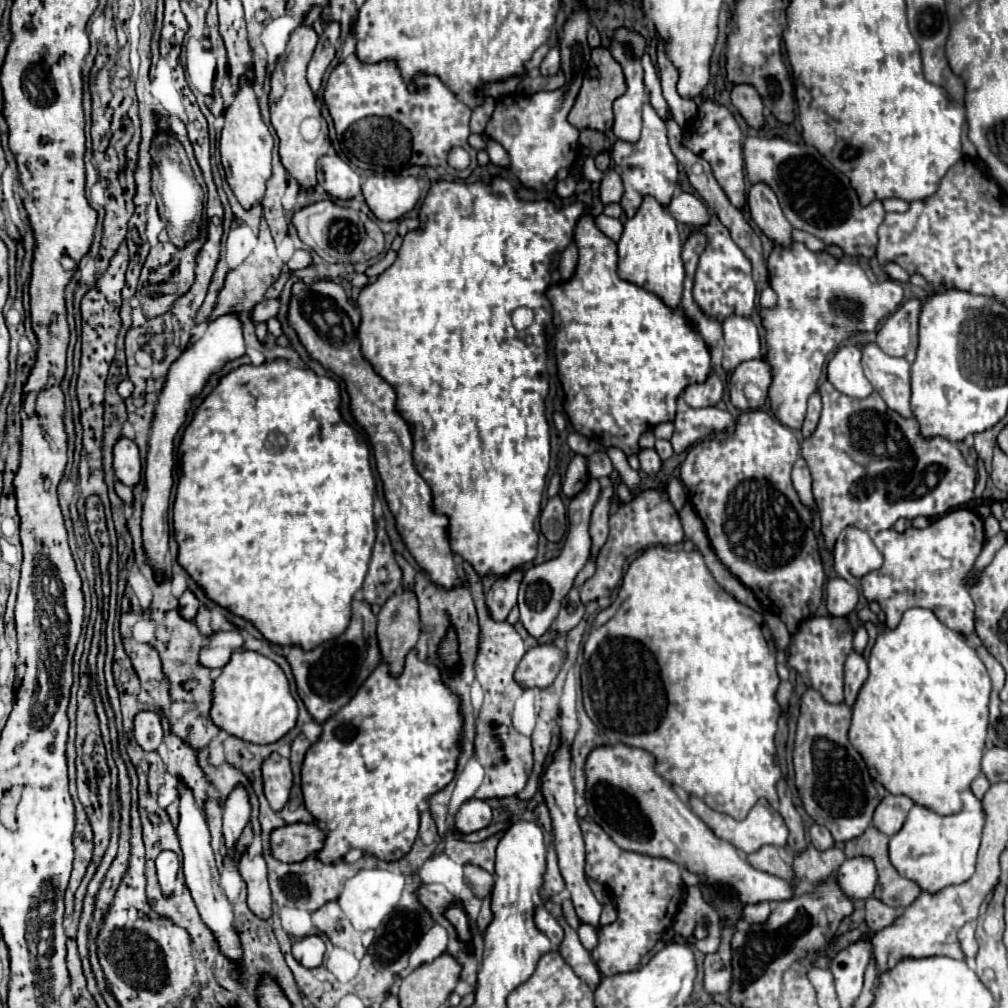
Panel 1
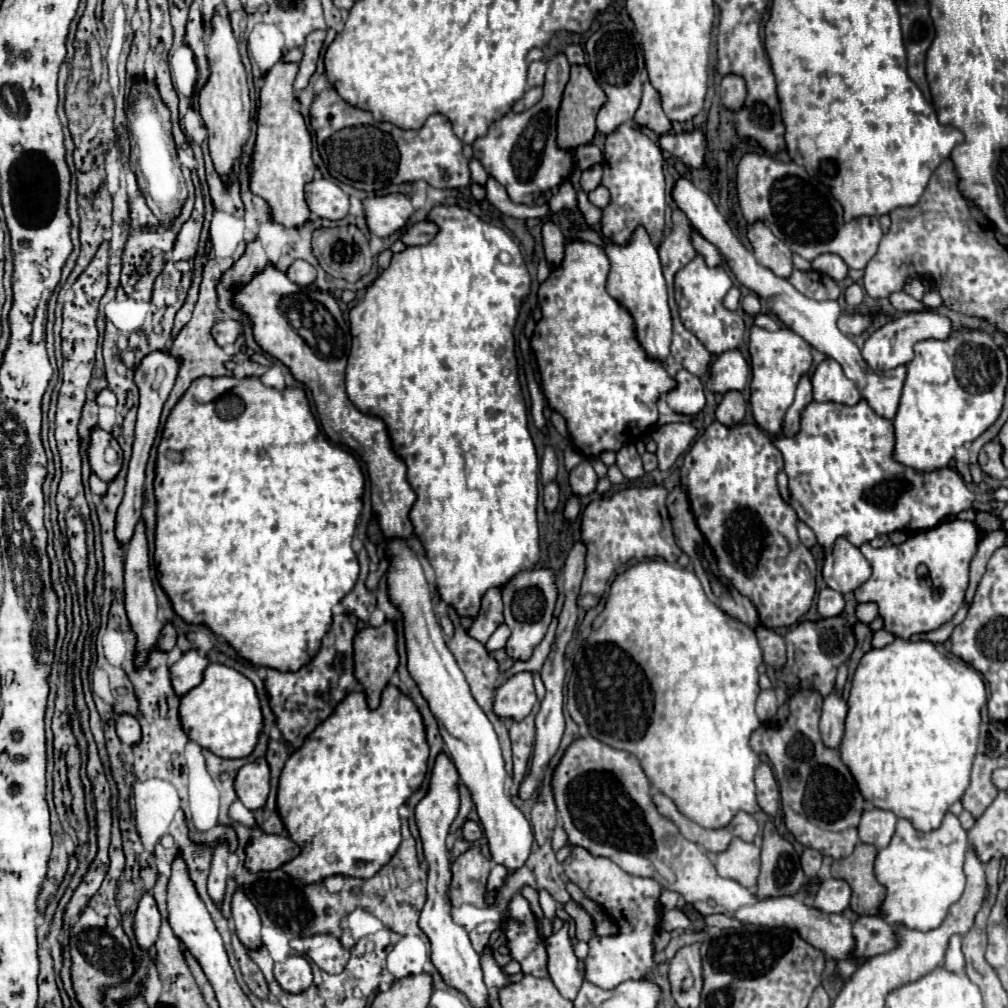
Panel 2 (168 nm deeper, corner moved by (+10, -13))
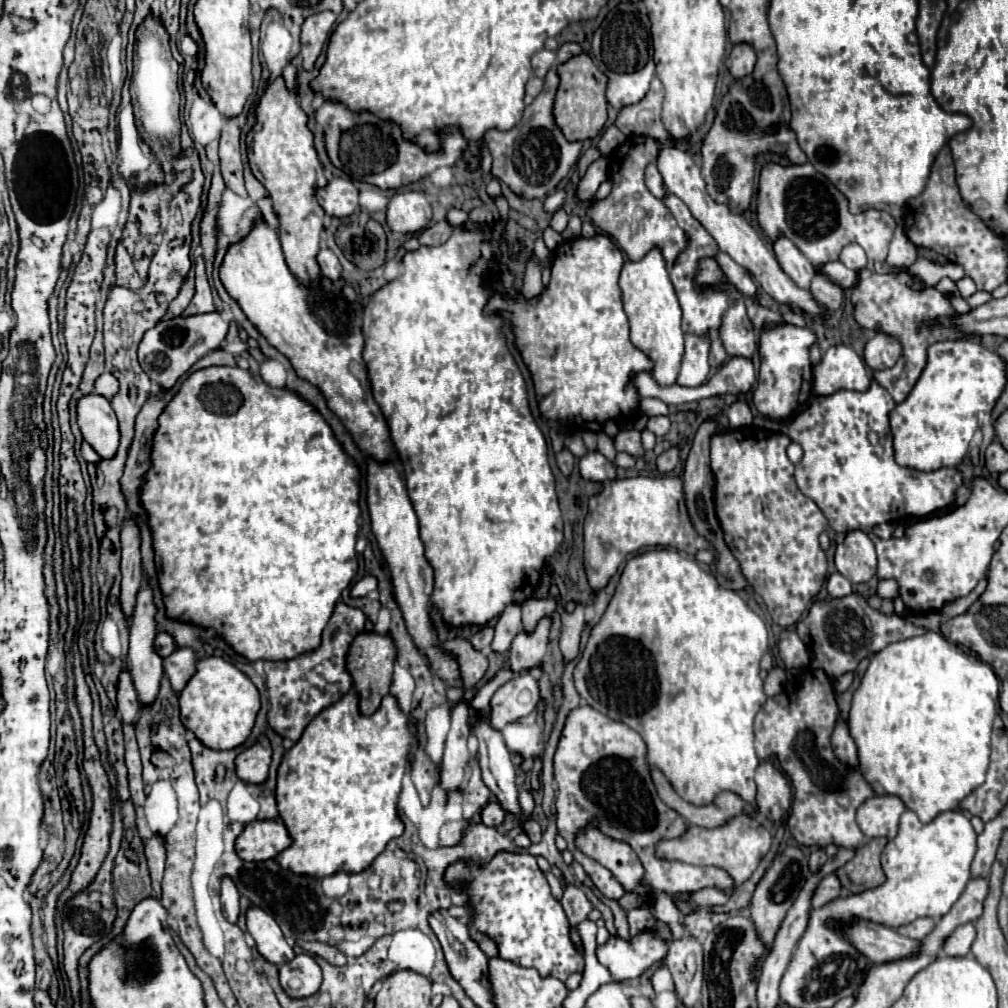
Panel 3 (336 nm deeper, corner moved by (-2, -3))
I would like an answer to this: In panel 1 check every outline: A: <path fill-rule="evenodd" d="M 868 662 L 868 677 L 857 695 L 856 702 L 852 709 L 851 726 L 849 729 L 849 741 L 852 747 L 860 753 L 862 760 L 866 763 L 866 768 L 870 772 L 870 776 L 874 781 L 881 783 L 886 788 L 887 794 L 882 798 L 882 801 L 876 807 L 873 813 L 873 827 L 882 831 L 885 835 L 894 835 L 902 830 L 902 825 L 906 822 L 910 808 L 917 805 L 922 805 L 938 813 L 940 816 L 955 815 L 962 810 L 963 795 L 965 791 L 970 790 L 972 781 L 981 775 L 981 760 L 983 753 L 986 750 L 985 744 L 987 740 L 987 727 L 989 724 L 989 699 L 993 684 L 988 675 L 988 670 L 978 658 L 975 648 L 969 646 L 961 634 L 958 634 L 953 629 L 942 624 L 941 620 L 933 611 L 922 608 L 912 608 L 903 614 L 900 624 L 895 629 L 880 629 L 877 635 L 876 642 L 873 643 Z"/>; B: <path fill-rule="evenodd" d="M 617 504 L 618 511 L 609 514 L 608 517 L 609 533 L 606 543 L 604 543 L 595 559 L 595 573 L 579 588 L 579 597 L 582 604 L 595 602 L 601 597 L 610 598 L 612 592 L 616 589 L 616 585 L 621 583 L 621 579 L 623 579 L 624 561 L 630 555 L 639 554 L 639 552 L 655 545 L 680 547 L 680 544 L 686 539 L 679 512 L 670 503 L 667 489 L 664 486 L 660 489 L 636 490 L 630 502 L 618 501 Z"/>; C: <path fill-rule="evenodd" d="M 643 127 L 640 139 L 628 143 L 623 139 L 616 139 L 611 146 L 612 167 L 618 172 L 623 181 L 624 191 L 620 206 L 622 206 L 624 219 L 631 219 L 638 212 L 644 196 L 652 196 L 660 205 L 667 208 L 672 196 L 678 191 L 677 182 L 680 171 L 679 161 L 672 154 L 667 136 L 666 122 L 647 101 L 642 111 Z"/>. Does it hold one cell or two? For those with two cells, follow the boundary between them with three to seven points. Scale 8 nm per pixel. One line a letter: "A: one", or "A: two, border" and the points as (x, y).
A: two, border (887, 793), (905, 794), (915, 803)
B: one
C: one

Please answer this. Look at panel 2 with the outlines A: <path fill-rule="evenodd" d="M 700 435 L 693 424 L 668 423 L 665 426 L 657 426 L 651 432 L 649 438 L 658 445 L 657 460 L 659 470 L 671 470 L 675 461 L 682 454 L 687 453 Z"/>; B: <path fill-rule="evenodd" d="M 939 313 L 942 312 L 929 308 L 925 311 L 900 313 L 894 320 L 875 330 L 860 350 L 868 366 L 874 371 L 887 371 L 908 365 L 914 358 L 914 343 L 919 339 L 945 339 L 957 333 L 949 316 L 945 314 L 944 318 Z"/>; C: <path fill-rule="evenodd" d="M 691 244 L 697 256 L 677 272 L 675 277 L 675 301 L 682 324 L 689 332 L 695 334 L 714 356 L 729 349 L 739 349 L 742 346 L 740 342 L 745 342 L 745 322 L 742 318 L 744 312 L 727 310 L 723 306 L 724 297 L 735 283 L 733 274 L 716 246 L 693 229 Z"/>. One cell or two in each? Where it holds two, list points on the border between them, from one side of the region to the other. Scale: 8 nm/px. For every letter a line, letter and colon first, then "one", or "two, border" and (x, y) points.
A: one
B: one
C: two, border (697, 255), (700, 254), (708, 266), (723, 263)

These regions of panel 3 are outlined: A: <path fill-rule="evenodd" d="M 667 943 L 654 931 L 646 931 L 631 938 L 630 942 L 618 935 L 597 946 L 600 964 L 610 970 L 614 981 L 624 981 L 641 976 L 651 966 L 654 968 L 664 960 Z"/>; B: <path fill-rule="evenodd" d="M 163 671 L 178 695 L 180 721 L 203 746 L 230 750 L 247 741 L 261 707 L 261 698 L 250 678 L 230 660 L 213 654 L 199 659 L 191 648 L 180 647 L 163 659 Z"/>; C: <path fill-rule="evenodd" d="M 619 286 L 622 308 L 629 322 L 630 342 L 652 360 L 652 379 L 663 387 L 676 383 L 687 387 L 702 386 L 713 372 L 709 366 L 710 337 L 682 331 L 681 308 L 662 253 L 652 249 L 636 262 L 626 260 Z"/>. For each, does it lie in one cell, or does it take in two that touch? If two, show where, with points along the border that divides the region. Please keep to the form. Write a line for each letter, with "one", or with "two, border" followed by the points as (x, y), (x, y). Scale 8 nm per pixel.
A: one
B: two, border (198, 658), (195, 662), (193, 674), (179, 691), (178, 695)
C: two, border (685, 333), (683, 335), (684, 350), (676, 378), (677, 382)

